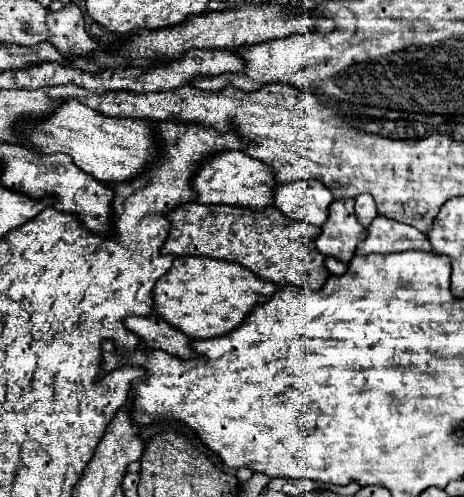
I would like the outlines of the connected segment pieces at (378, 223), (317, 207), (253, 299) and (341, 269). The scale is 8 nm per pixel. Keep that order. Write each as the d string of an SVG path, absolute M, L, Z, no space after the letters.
M378 215L370 227L368 237L358 245L356 255L368 253L400 253L400 251L432 251L426 233L414 229L412 225L398 223L394 219Z
M314 179L274 187L274 207L280 209L282 215L318 227L326 221L332 199L330 189Z
M176 257L170 271L154 287L154 311L192 339L212 339L230 333L256 305L264 305L276 285L258 279L250 269L230 261Z
M328 257L326 259L326 269L332 273L332 275L344 275L348 271L348 263L344 261L338 261L334 257Z

